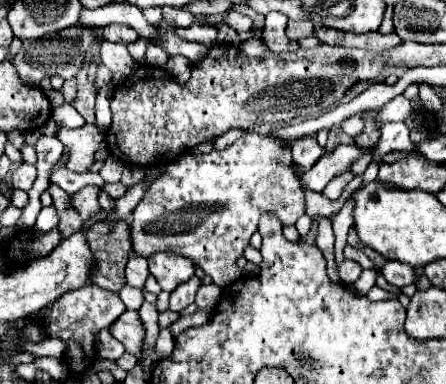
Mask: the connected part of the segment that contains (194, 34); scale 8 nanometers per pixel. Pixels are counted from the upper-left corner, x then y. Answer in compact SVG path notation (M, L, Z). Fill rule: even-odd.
M194 23L188 29L178 29L178 33L186 41L196 41L196 43L202 43L206 47L212 47L216 43L216 29L206 27L206 25L200 25L200 23Z

